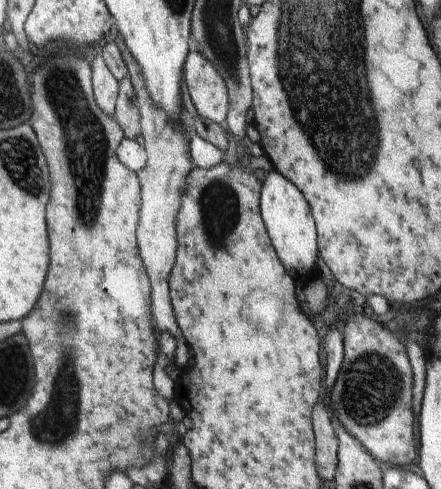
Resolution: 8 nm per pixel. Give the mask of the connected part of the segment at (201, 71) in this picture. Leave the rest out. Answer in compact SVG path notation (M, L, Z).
M189 52L183 64L183 80L197 114L225 128L227 86L219 72L199 52Z

